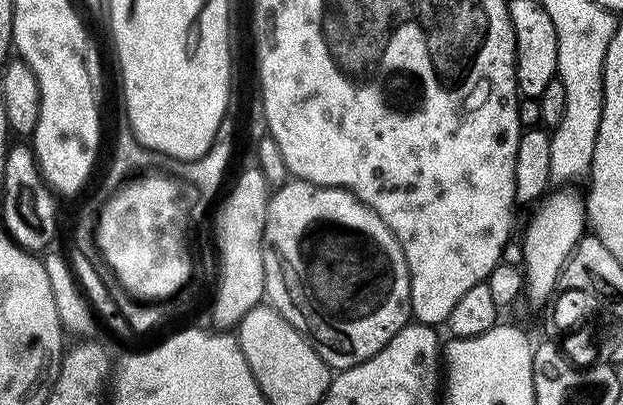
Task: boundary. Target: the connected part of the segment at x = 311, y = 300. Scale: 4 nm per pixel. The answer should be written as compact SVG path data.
M290 179L269 196L264 224L267 304L278 310L299 333L307 335L317 355L333 370L349 369L370 359L405 325L411 278L402 247L390 227L352 193Z

